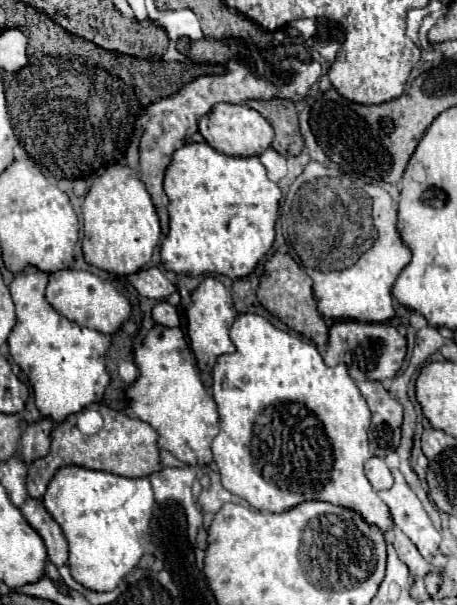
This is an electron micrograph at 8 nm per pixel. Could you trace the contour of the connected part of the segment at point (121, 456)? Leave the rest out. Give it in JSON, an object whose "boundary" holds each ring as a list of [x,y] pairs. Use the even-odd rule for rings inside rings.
{"boundary":[[[97,404],[95,406],[101,416],[103,416],[103,428],[93,434],[81,434],[77,430],[77,416],[69,416],[67,420],[63,420],[55,430],[53,430],[53,440],[51,440],[51,450],[49,456],[35,460],[29,466],[29,476],[27,476],[27,490],[31,498],[41,498],[45,494],[45,488],[49,484],[49,480],[55,476],[55,472],[63,466],[75,464],[75,466],[83,466],[89,470],[103,470],[103,472],[111,472],[117,476],[125,476],[125,478],[145,478],[151,476],[155,472],[159,472],[163,468],[161,464],[161,448],[157,444],[159,434],[147,424],[141,422],[137,418],[131,418],[123,412],[111,410],[105,404]]]}

